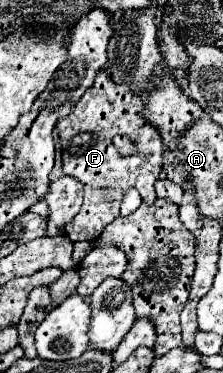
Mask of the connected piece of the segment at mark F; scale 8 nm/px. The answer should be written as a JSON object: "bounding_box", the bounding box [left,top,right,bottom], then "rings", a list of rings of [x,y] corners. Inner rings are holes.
{"bounding_box":[56,71,162,243],"rings":[[[100,71],[94,79],[94,85],[82,95],[68,119],[60,119],[56,125],[60,131],[64,173],[84,183],[82,209],[64,227],[64,233],[72,243],[98,239],[104,227],[119,216],[119,191],[136,187],[148,205],[156,201],[154,183],[162,171],[162,139],[156,129],[152,129],[140,117],[140,105],[140,97],[132,97],[124,85],[116,85],[106,71]],[[114,135],[130,137],[132,143],[136,143],[136,153],[122,155],[112,143]],[[101,187],[109,187],[107,198]]]}

